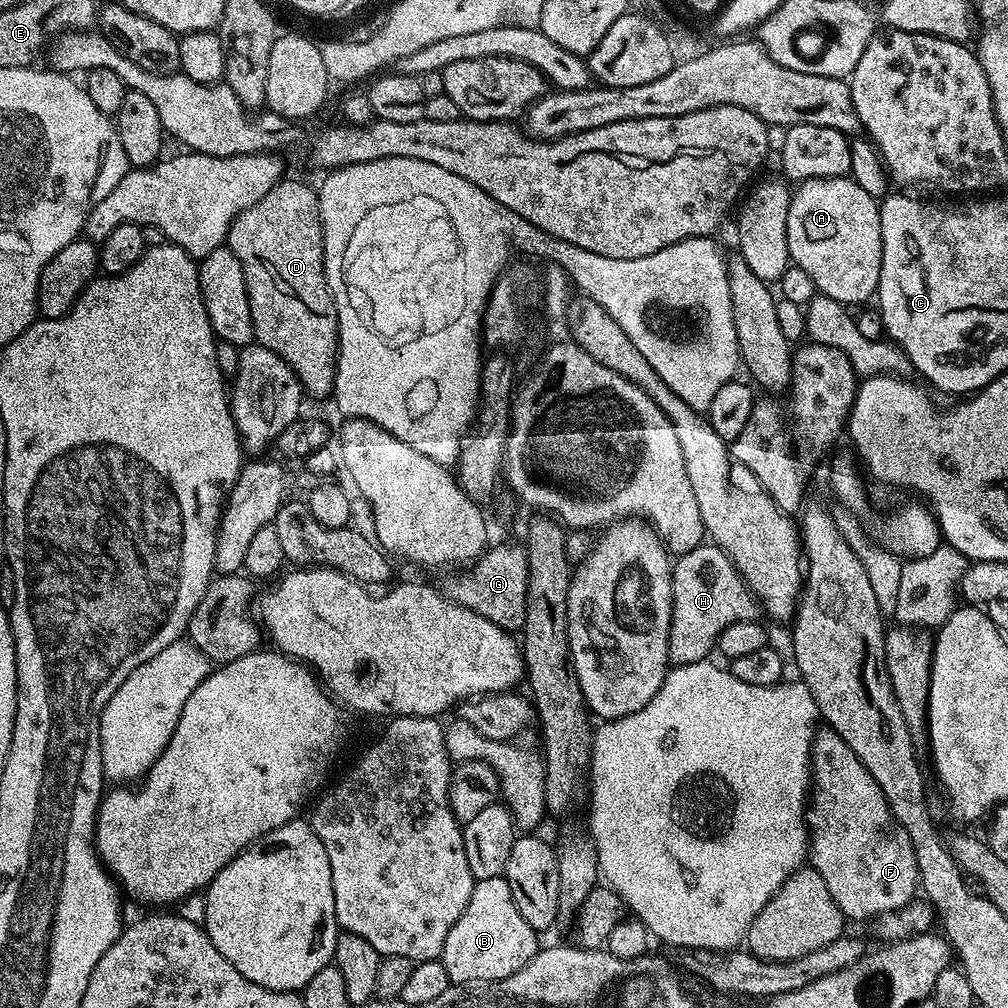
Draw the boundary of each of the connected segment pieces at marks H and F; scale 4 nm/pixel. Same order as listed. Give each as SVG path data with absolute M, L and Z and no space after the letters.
M702 543L694 550L675 557L672 566L669 661L678 665L709 659L710 653L716 647L716 639L722 634L722 630L726 630L726 626L757 619L761 612L760 601L749 590L740 571L715 543Z
M827 726L821 727L812 739L812 782L806 819L810 833L810 866L822 874L822 882L826 882L830 898L834 898L838 910L842 910L849 921L871 921L917 899L920 875L910 834L906 834L894 818L882 790L878 790L878 782L874 782L874 778L870 778L870 770L858 762L858 754L854 754L854 750L850 750L850 746L846 746L846 742Z

